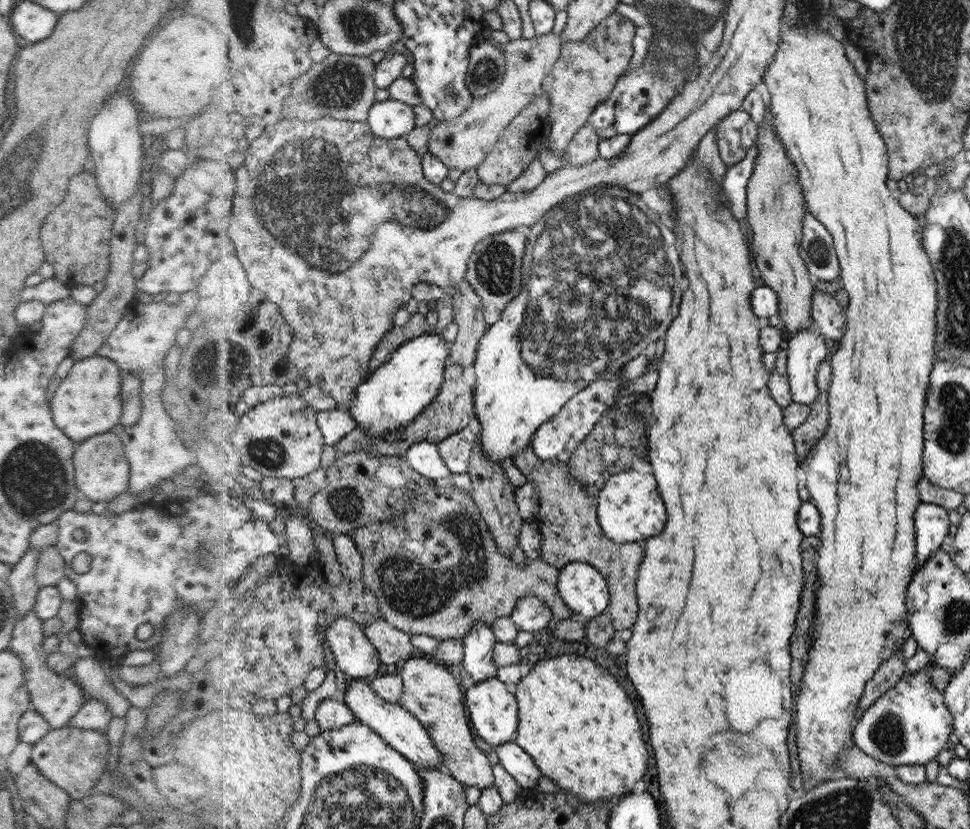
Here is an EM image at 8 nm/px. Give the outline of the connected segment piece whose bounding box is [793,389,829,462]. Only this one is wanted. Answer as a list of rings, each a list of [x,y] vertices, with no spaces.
[[[820,389],[817,401],[811,405],[809,416],[794,430],[794,442],[797,443],[798,461],[800,462],[808,456],[808,451],[816,445],[816,441],[822,437],[828,427],[829,407],[827,398],[827,389]]]

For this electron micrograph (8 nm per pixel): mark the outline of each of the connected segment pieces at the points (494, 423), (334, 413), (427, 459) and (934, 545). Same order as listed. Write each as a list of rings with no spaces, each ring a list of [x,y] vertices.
[[[600,185],[594,187],[594,190],[568,198],[559,208],[550,209],[540,221],[529,227],[528,244],[523,260],[521,293],[506,306],[500,320],[488,326],[485,335],[481,337],[473,363],[476,376],[473,410],[481,424],[478,436],[482,453],[488,459],[502,464],[506,458],[512,459],[518,456],[518,453],[522,453],[528,445],[531,445],[538,428],[552,417],[556,417],[565,407],[565,403],[569,402],[577,392],[584,390],[594,381],[616,377],[628,361],[632,358],[642,358],[642,354],[652,353],[656,341],[667,336],[669,327],[680,312],[681,297],[689,288],[689,281],[681,265],[676,234],[662,223],[660,215],[649,208],[640,195],[620,185]]]
[[[348,408],[319,412],[318,422],[327,444],[335,446],[357,429],[358,421]]]
[[[424,441],[414,445],[406,454],[413,468],[436,483],[448,483],[453,476],[452,469],[444,460],[439,443]]]
[[[934,504],[918,505],[916,514],[917,528],[917,568],[926,564],[934,553],[938,553],[944,538],[950,532],[950,521],[946,508]]]

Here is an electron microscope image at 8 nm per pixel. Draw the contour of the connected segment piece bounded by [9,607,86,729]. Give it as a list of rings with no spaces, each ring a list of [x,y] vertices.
[[[33,607],[30,612],[26,612],[24,618],[17,620],[9,649],[16,652],[20,656],[20,660],[22,660],[25,684],[30,694],[32,708],[48,721],[51,729],[62,729],[69,724],[70,719],[82,708],[86,698],[75,678],[70,675],[62,677],[54,670],[48,668],[47,654],[42,649],[42,642],[45,639],[44,631],[42,630],[43,620],[38,618],[38,614],[36,614],[36,610]]]

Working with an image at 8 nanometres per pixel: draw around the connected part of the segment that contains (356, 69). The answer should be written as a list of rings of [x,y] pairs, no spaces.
[[[332,54],[328,60],[314,63],[310,72],[294,83],[292,96],[286,100],[282,118],[299,118],[312,122],[332,116],[340,120],[368,121],[373,106],[377,103],[377,64],[369,56],[354,57]]]

